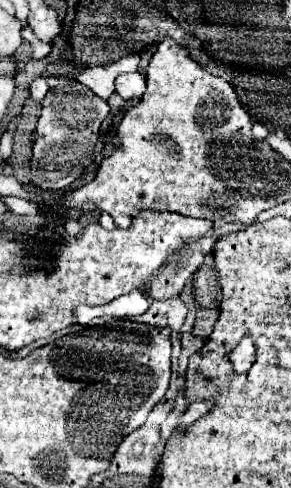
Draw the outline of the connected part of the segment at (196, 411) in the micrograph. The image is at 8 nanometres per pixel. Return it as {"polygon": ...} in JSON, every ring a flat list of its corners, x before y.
{"polygon":[[212,399,210,401,194,401,194,403,190,403,188,409,184,411,184,415,180,417,176,431,184,431,188,425,192,425,192,421,196,421,198,417,204,417,206,413,210,413,212,405,214,405]]}

